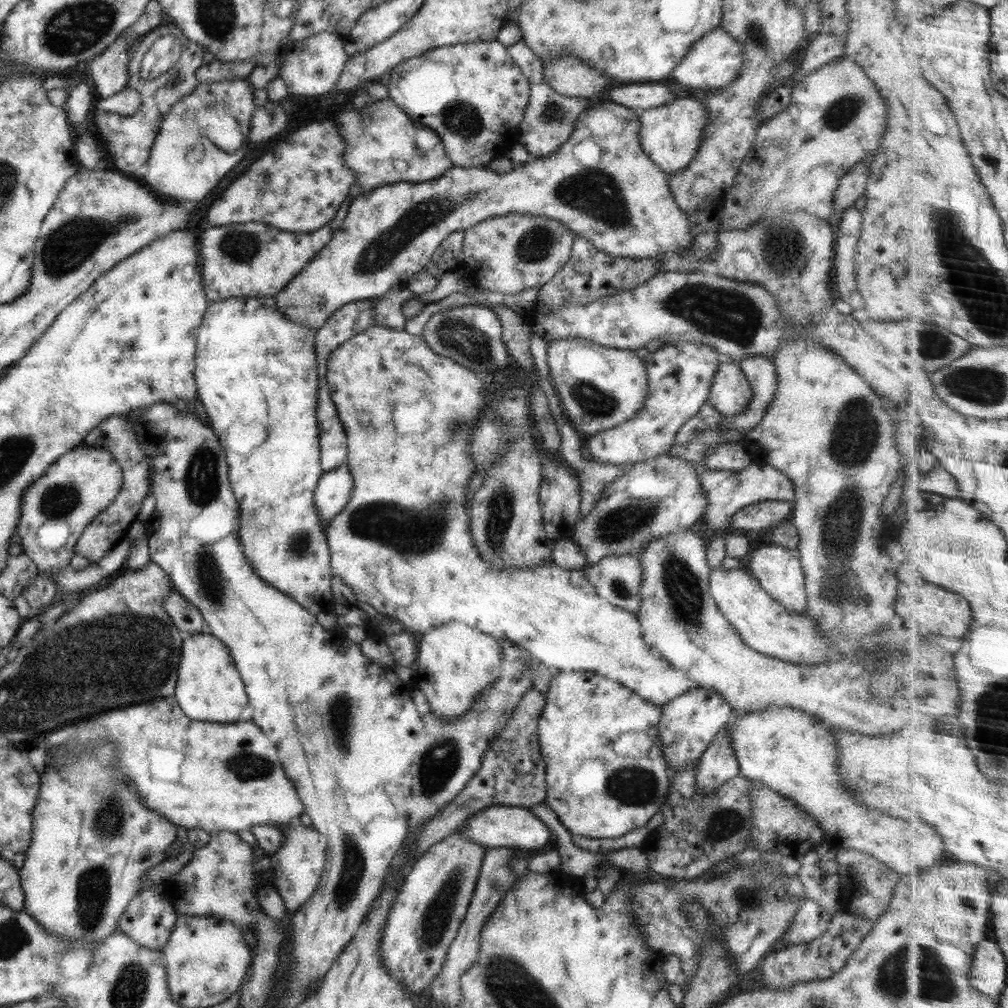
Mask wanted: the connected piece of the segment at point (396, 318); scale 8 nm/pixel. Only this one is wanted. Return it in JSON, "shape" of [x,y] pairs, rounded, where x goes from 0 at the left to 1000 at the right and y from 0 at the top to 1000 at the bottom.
{"shape":[[[402,285],[389,286],[375,296],[369,296],[372,308],[372,321],[401,328],[404,315],[399,311],[399,302],[411,293]]]}

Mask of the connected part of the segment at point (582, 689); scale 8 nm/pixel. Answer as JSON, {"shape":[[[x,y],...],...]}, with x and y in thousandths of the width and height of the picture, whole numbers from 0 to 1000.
{"shape":[[[550,666],[548,675],[546,675],[546,681],[544,685],[540,688],[541,697],[539,703],[537,704],[536,714],[534,715],[533,722],[533,739],[536,740],[537,751],[539,752],[541,758],[541,775],[542,775],[542,788],[540,798],[549,803],[556,813],[556,815],[563,820],[563,822],[568,827],[575,827],[575,829],[581,829],[585,831],[613,831],[619,829],[623,824],[635,821],[635,819],[641,819],[644,813],[656,805],[659,797],[662,795],[663,779],[665,774],[663,773],[663,762],[662,756],[658,751],[658,746],[654,742],[654,737],[647,740],[643,751],[629,753],[627,751],[618,751],[609,746],[607,742],[607,737],[614,728],[618,726],[625,725],[635,725],[648,730],[652,736],[652,726],[654,714],[656,711],[657,700],[653,700],[640,692],[637,692],[634,688],[628,687],[616,678],[610,677],[608,674],[603,674],[595,670],[591,670],[589,667],[585,666]]]}

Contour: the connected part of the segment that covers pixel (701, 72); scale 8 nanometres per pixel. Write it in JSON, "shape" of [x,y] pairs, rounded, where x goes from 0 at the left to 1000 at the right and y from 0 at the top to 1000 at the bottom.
{"shape":[[[708,27],[705,31],[699,32],[688,49],[685,49],[683,56],[677,59],[670,69],[667,69],[665,77],[671,83],[685,87],[714,88],[724,85],[724,81],[728,81],[736,73],[738,62],[740,60],[737,46],[715,27]]]}

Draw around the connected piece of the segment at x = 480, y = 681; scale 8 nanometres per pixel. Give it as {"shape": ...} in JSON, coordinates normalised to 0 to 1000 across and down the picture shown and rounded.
{"shape":[[[446,617],[434,621],[425,628],[419,628],[415,639],[414,652],[410,663],[412,668],[411,680],[417,684],[427,698],[427,707],[438,712],[439,716],[449,716],[451,712],[457,712],[468,701],[471,695],[478,689],[479,685],[485,684],[495,676],[497,669],[497,640],[494,634],[480,629],[468,621],[456,617]]]}

